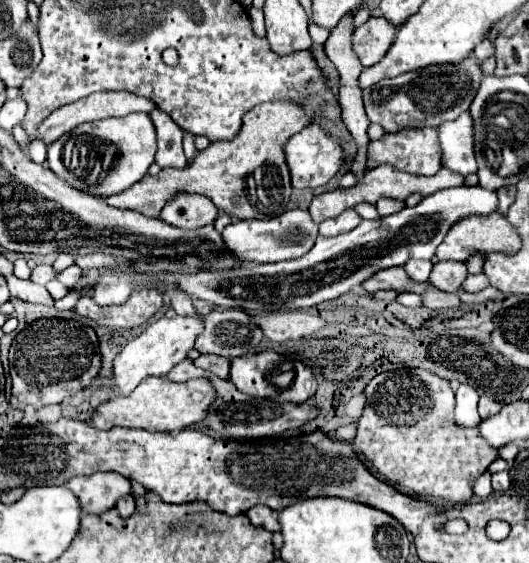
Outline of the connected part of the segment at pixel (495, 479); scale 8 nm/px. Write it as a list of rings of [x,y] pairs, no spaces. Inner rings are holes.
[[[506,471],[494,473],[494,475],[492,475],[492,487],[494,487],[494,491],[498,491],[498,493],[508,491],[508,487],[510,487],[510,475],[508,475]]]

